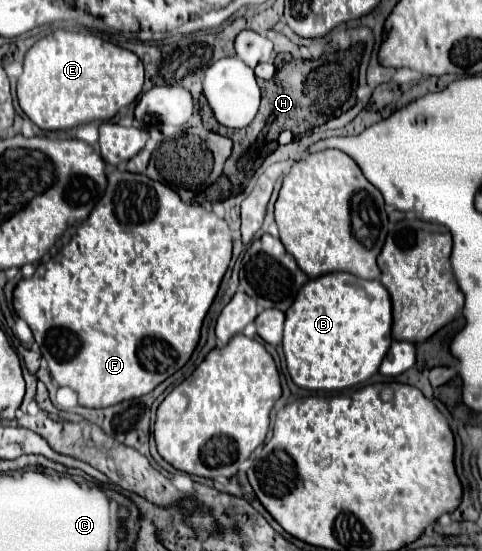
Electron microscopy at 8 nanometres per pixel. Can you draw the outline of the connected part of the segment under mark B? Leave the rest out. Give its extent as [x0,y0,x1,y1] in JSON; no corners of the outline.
[284,272,392,390]

